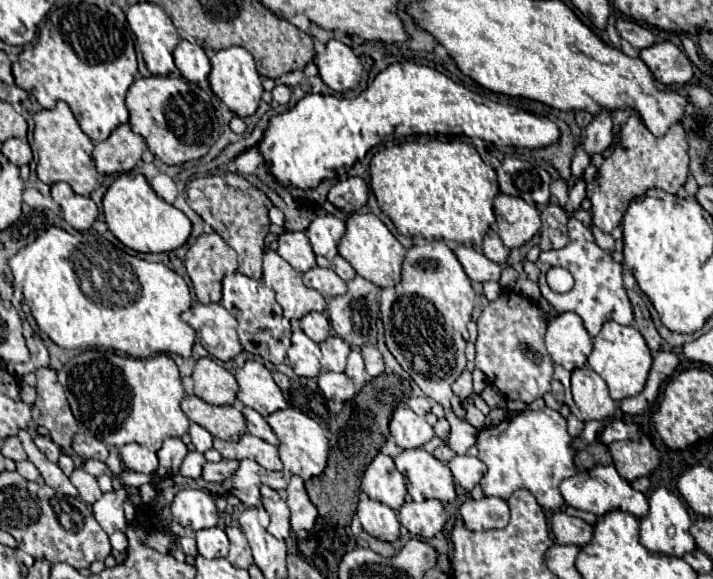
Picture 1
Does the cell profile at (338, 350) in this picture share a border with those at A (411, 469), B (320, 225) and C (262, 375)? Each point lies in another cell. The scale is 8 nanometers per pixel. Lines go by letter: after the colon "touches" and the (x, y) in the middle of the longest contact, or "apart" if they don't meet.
A: apart
B: apart
C: apart

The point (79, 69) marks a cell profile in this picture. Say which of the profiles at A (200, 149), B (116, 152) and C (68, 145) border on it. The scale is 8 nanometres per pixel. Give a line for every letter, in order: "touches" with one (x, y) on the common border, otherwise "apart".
A: touches (124, 99)
B: touches (111, 132)
C: touches (74, 117)

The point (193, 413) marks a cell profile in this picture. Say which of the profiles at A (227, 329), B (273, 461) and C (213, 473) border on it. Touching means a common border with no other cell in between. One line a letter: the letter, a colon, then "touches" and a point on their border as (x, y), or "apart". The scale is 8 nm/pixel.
A: apart
B: touches (228, 440)
C: apart

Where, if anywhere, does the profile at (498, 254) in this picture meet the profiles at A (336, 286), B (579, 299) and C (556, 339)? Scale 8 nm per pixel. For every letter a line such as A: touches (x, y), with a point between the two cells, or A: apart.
A: apart
B: apart
C: apart

